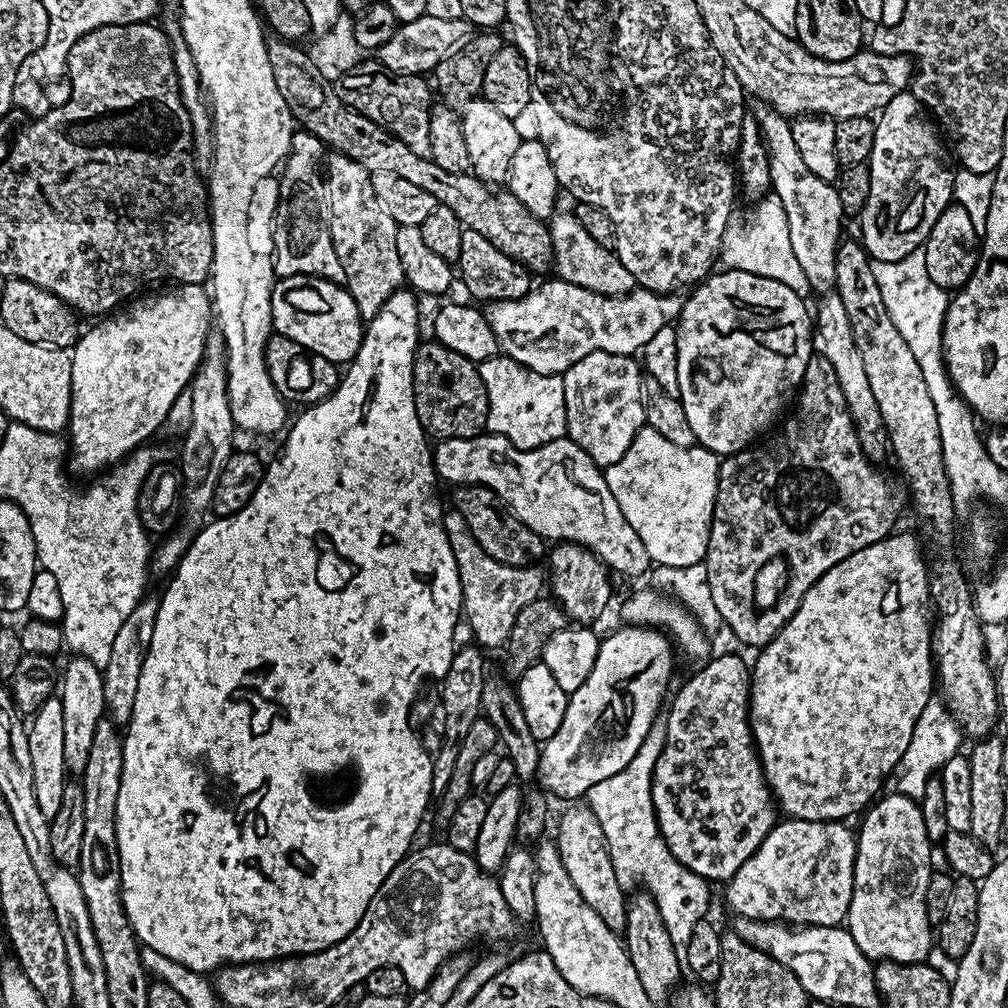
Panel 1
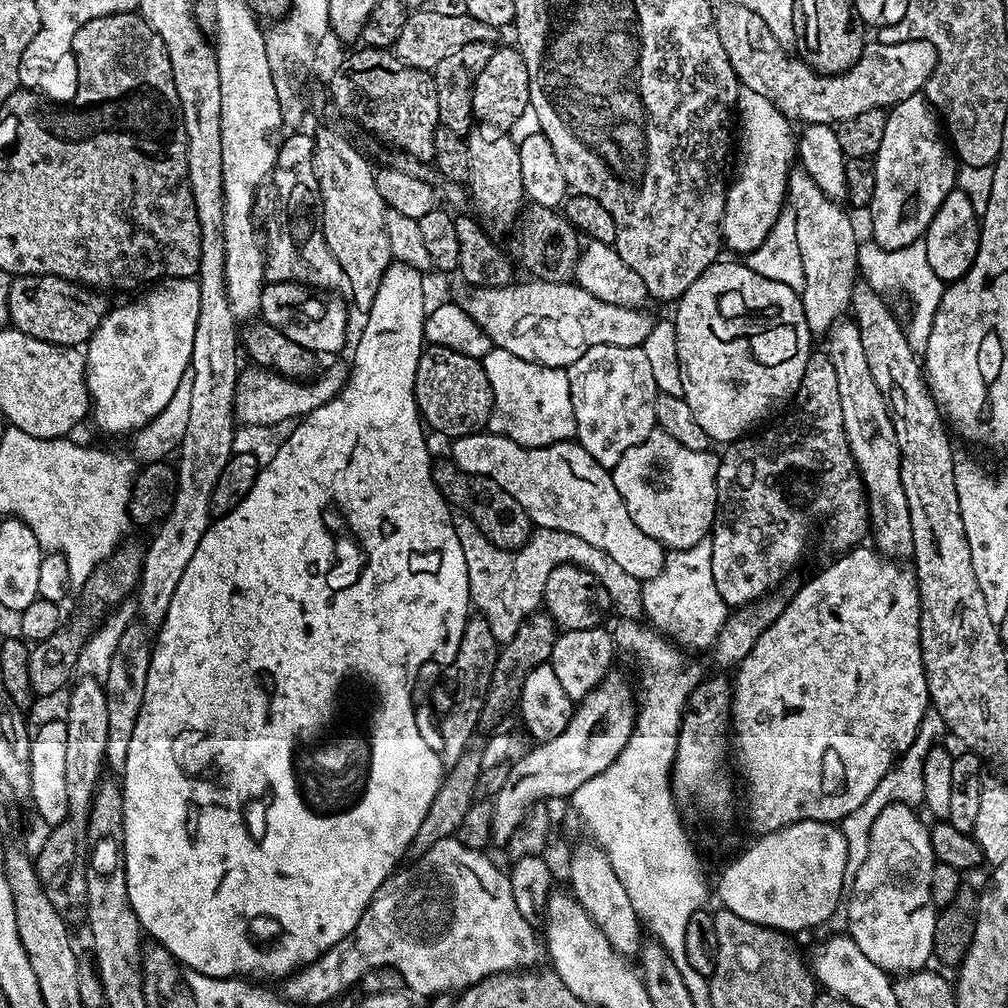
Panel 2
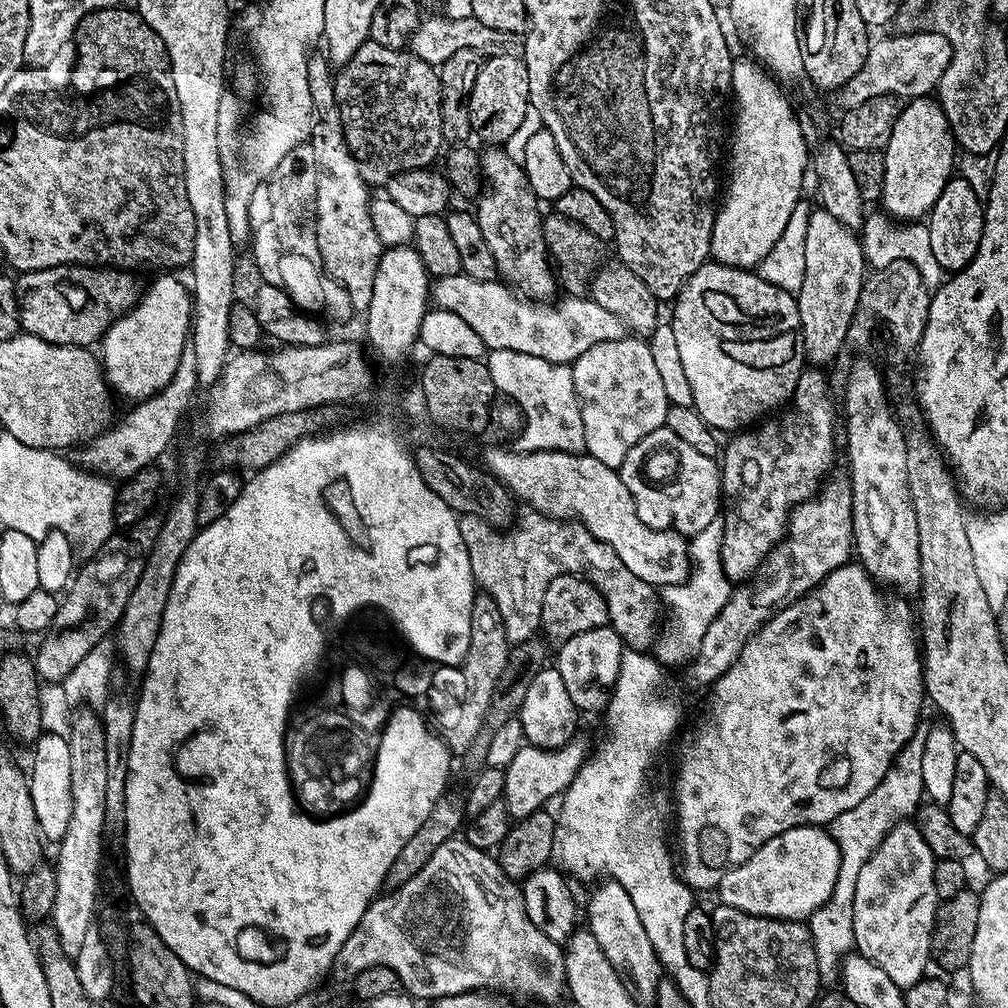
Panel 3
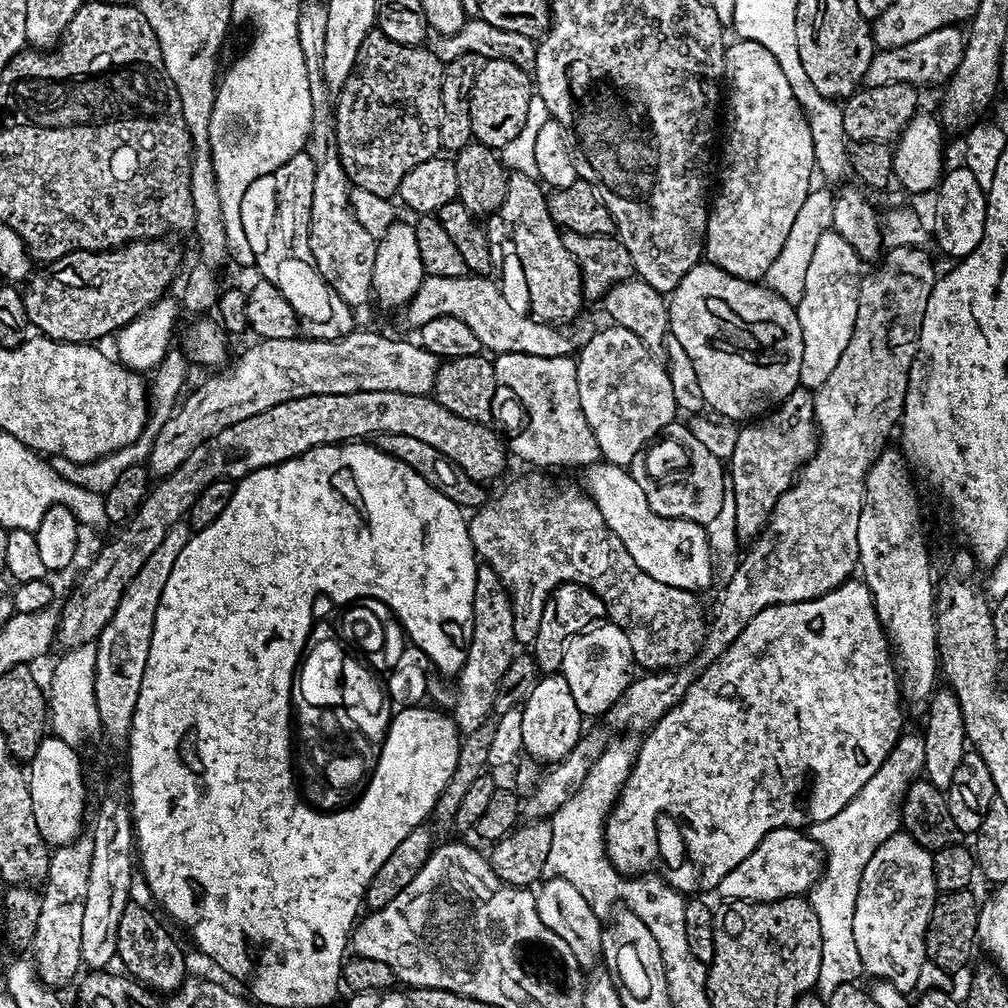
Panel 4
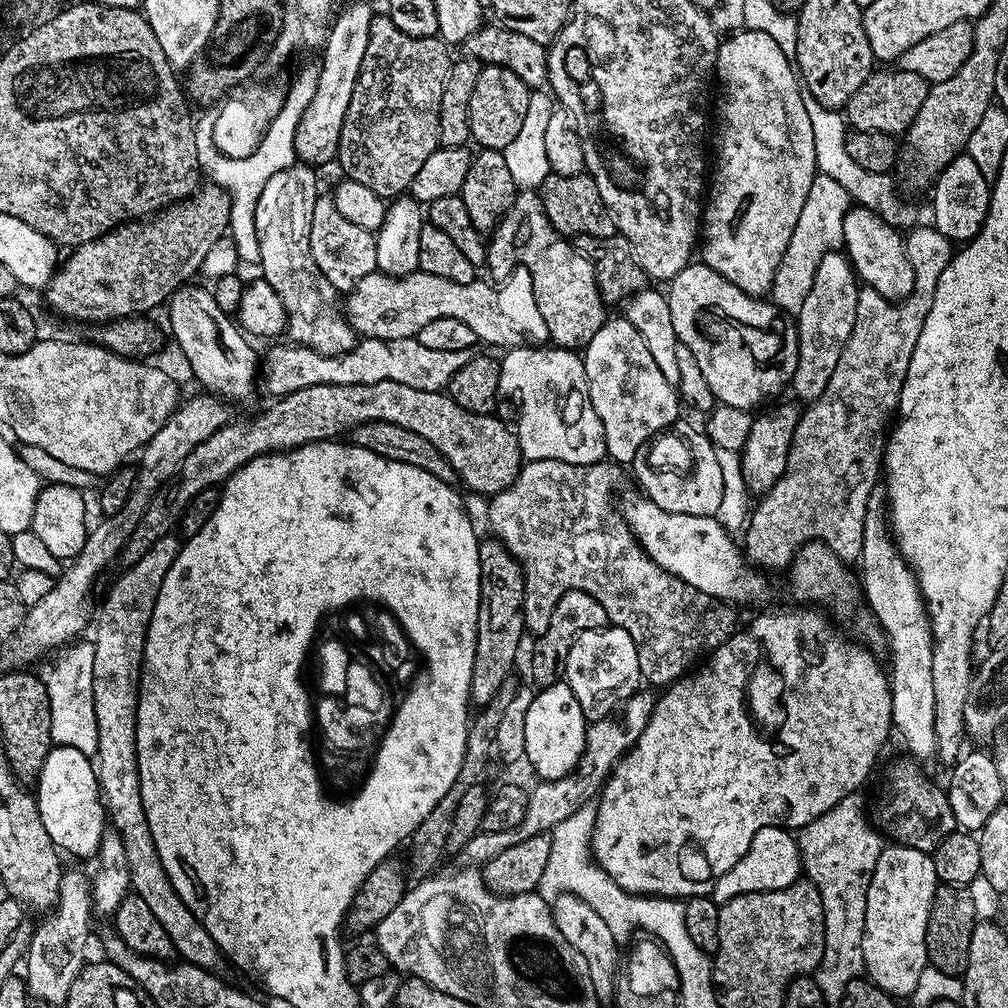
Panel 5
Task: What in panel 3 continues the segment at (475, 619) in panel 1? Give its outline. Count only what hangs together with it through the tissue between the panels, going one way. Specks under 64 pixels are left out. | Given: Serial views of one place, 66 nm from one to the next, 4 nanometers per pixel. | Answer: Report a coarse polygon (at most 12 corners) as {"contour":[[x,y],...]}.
{"contour":[[531,510],[507,530],[459,517],[473,581],[509,645],[541,631],[564,572],[606,598],[625,645],[651,645],[657,589],[573,519]]}

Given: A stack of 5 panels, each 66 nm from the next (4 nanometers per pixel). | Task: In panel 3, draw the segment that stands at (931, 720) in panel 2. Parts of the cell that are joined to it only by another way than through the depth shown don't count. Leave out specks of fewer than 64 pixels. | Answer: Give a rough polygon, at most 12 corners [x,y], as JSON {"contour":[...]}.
{"contour":[[929,725],[882,782],[830,825],[838,882],[807,921],[818,974],[837,983],[856,947],[858,873],[925,799]]}

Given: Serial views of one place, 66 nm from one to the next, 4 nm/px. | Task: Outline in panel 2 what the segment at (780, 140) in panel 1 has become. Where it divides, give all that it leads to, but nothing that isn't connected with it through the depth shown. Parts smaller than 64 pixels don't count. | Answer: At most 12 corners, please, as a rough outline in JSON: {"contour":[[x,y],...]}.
{"contour":[[803,169],[788,178],[800,300],[823,337],[851,309],[851,218]]}

